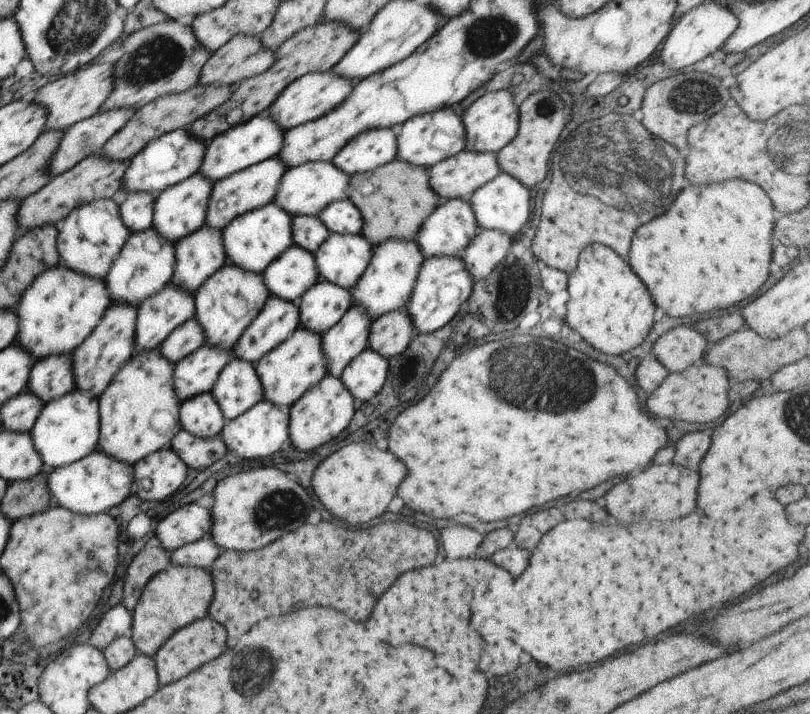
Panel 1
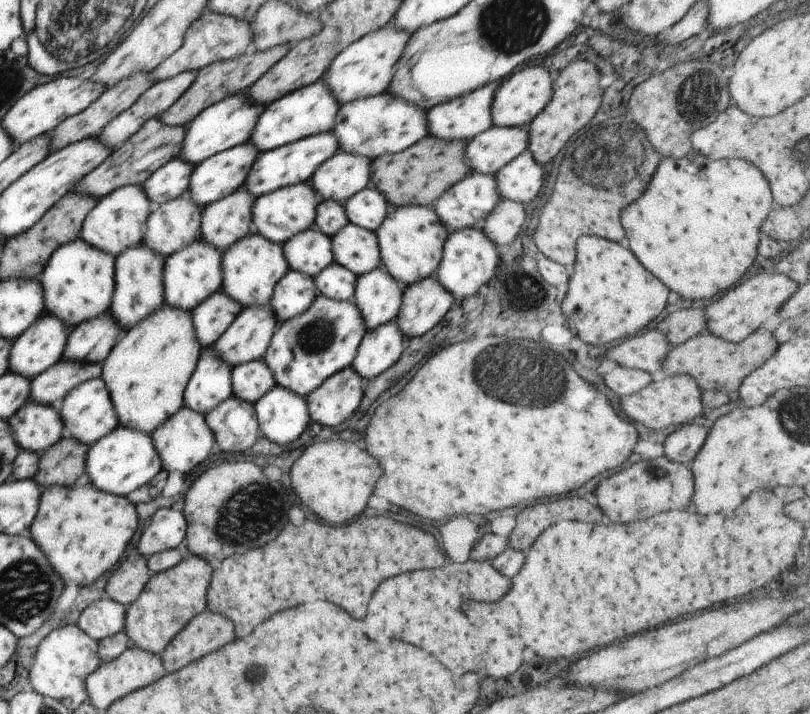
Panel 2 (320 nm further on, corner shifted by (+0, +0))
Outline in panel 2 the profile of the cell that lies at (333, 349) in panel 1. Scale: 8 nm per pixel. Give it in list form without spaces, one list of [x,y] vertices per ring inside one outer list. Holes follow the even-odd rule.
[[[380,266],[357,278],[352,301],[360,310],[360,316],[364,320],[364,328],[367,331],[395,321],[398,310],[402,306],[402,292],[398,282],[394,282],[392,276],[388,276]]]

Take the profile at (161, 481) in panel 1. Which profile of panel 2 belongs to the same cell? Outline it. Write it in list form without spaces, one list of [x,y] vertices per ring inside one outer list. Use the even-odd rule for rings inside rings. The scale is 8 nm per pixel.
[[[182,407],[170,420],[164,424],[160,424],[156,430],[151,433],[152,444],[156,448],[156,454],[160,456],[160,464],[162,470],[173,472],[174,470],[182,472],[184,475],[194,466],[202,464],[206,460],[214,448],[214,436],[208,430],[205,415],[198,414],[190,408]]]

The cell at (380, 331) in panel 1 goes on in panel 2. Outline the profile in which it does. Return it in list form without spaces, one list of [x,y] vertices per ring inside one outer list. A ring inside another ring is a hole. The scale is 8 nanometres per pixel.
[[[434,274],[408,286],[402,292],[402,306],[395,319],[404,338],[412,340],[436,326],[455,302],[450,296],[452,294],[438,284]]]

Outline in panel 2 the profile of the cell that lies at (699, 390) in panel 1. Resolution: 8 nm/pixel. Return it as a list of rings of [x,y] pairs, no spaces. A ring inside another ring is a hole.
[[[688,375],[668,376],[662,381],[652,381],[640,392],[620,397],[620,408],[628,418],[652,430],[660,430],[663,426],[674,426],[678,422],[686,424],[692,418],[703,414],[705,410],[702,404],[702,390],[698,382]]]

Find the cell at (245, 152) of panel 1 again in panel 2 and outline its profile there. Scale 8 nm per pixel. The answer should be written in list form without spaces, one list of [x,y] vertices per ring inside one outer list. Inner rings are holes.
[[[323,80],[300,88],[300,90],[292,92],[264,108],[262,114],[258,116],[256,126],[252,128],[250,144],[258,152],[263,153],[296,143],[308,136],[330,132],[336,125],[336,114],[339,108],[334,96],[330,94],[330,88],[324,84]]]

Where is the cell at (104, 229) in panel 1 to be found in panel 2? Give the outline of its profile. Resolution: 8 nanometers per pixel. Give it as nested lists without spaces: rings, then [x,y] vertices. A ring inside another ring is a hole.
[[[124,186],[114,190],[108,196],[102,196],[84,220],[80,240],[86,244],[118,258],[128,248],[138,246],[144,236],[146,220],[151,214],[150,200],[146,198],[141,186]]]

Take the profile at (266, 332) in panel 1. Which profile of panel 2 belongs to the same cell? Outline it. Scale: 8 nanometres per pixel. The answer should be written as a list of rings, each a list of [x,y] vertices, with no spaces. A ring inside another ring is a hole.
[[[289,272],[276,284],[271,299],[270,310],[281,324],[306,312],[317,298],[313,278],[302,272]]]

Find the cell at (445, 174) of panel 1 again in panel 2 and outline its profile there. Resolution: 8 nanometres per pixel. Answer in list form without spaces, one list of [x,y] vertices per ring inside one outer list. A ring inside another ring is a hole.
[[[493,125],[467,142],[464,158],[470,172],[495,175],[527,147],[528,127],[496,128]]]

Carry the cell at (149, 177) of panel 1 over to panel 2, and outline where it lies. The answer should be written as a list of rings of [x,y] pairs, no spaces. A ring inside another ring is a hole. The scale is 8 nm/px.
[[[240,93],[234,96],[228,96],[226,100],[220,100],[200,112],[192,122],[186,127],[184,142],[180,148],[180,160],[196,166],[208,158],[220,154],[234,146],[244,144],[250,139],[252,128],[258,122],[258,116],[262,114],[265,107],[250,102],[247,94]]]

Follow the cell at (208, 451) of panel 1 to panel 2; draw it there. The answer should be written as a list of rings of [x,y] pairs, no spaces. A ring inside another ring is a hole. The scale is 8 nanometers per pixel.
[[[232,395],[205,415],[208,430],[220,452],[248,450],[258,440],[258,420],[254,405]]]

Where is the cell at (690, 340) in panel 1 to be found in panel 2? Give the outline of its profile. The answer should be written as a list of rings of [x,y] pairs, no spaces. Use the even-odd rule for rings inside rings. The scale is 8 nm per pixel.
[[[660,330],[641,331],[638,335],[622,340],[614,348],[601,353],[622,367],[643,370],[652,374],[662,368],[671,346]]]

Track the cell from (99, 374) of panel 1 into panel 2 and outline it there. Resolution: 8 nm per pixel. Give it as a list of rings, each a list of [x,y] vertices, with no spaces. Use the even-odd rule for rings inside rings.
[[[141,243],[134,248],[128,248],[115,258],[116,287],[109,311],[114,322],[120,324],[124,333],[158,312],[164,305],[164,286],[162,286],[164,260],[164,256],[156,256],[156,252],[149,251]]]

